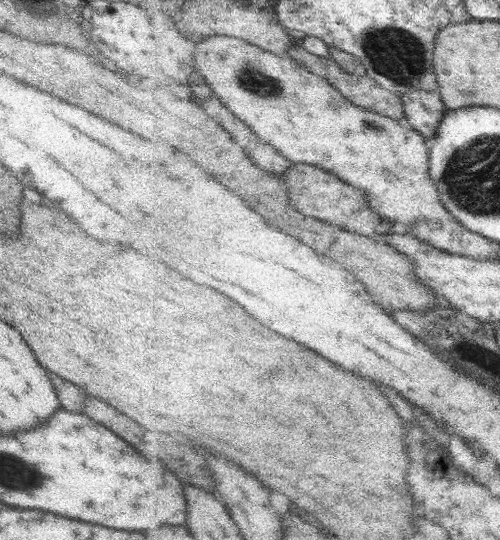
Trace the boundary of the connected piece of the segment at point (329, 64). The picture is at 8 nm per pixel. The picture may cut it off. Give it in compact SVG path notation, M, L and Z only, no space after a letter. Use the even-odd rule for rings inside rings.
M298 42L291 46L288 56L303 64L309 71L328 79L329 83L332 84L333 87L336 87L347 99L349 99L349 101L351 101L351 103L355 103L359 107L371 111L380 112L383 115L397 119L397 121L404 121L406 113L404 110L404 103L402 102L402 96L385 89L385 87L377 83L377 80L373 79L371 76L353 75L345 71L340 64L335 62L332 58L314 55L301 47Z

